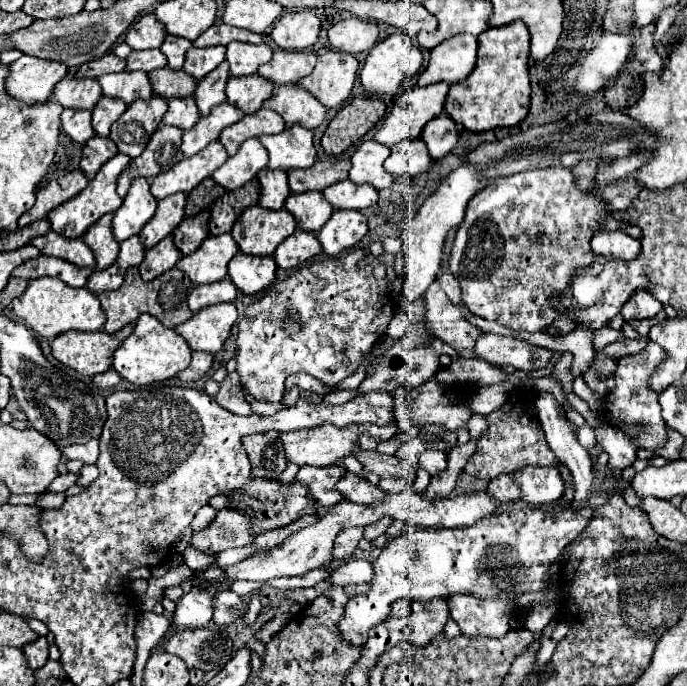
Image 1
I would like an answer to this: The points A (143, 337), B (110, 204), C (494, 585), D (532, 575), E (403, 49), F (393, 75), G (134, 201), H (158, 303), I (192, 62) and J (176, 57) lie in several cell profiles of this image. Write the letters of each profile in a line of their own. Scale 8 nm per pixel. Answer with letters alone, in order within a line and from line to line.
A
B
C D
E F
G
H
I
J

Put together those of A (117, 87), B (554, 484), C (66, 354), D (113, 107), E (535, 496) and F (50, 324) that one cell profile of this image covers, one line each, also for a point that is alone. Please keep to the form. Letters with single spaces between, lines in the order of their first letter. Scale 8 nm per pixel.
A
B E
C
D
F

